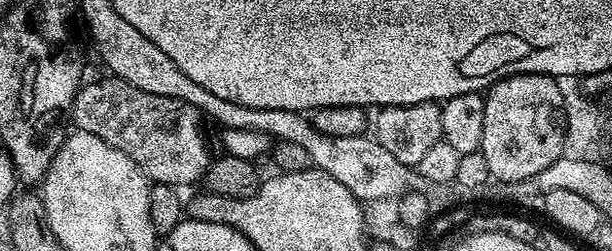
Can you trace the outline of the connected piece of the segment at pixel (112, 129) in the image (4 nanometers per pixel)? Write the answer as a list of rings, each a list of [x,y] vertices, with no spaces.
[[[105,78],[106,80],[94,80],[83,83],[77,94],[74,95],[74,103],[70,106],[69,119],[74,119],[73,127],[79,132],[96,134],[96,138],[104,138],[108,146],[116,146],[143,172],[147,180],[156,184],[194,184],[206,175],[206,168],[210,165],[212,153],[202,137],[202,124],[204,117],[192,106],[188,106],[183,100],[164,98],[160,94],[148,94],[148,90],[136,90],[128,82],[117,78]]]

